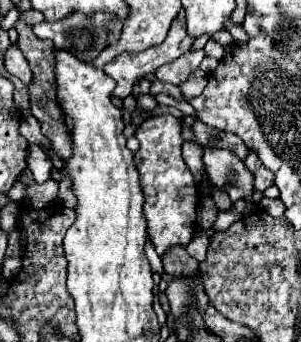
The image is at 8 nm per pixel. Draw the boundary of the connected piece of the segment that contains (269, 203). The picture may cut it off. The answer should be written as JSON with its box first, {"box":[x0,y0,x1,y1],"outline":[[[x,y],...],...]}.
{"box":[259,197,285,217],"outline":[[[263,197],[261,203],[259,203],[259,207],[265,213],[273,215],[273,217],[283,217],[283,211],[285,211],[285,205],[283,205],[281,199],[267,199],[267,197]]]}

